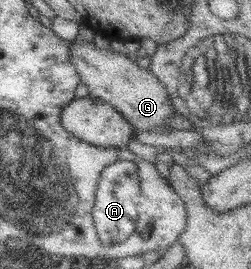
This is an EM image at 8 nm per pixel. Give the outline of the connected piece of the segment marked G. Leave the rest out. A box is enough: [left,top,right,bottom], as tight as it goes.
[67,42,175,131]

